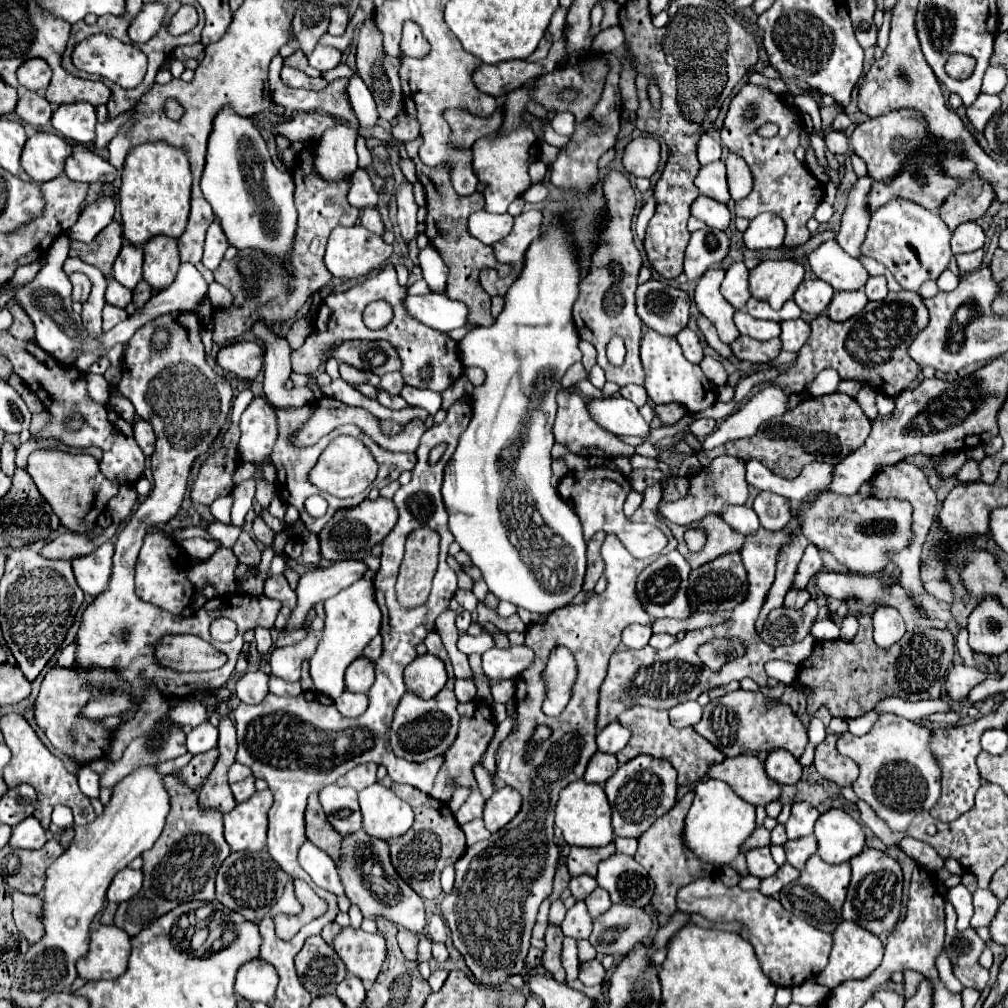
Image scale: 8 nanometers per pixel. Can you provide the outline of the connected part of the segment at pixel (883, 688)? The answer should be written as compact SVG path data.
M864 613L858 617L860 629L852 641L816 641L812 655L800 663L800 683L816 691L816 705L826 705L834 717L854 719L876 707L878 699L896 695L908 701L940 699L946 671L954 657L954 635L936 627L916 627L890 649L880 649L872 641L872 621Z

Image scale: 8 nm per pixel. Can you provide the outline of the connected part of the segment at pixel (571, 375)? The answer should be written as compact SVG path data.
M576 363L576 365L562 377L562 385L564 385L564 387L572 387L572 385L580 383L582 379L586 379L586 371L584 371L582 363Z

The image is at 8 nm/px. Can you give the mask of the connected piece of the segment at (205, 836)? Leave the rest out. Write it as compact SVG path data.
M166 775L164 787L170 797L170 811L166 817L166 827L158 837L158 843L150 851L142 853L144 859L144 885L136 899L118 905L116 925L134 937L142 927L150 925L160 915L172 911L174 907L202 899L214 901L214 877L222 861L230 855L226 839L222 835L222 813L202 811L198 807L196 791L188 789L174 775Z

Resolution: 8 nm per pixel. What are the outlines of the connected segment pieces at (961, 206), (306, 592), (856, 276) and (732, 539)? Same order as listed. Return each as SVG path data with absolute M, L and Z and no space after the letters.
M944 159L944 167L948 175L958 175L964 181L962 189L954 191L954 195L948 195L946 205L942 205L938 211L950 231L954 231L960 223L982 217L994 201L994 191L980 179L974 179L972 163L962 159Z
M346 559L346 561L336 561L328 567L322 569L312 569L300 577L298 583L298 607L292 613L292 619L288 621L286 631L300 629L304 623L304 617L308 609L318 603L326 601L328 597L336 595L340 589L352 585L354 581L362 579L366 575L368 567L360 559Z
M836 239L824 241L814 253L808 255L808 263L814 271L814 275L834 287L834 291L856 291L862 289L868 271L862 267L862 263L836 243Z
M706 515L702 521L696 523L696 527L702 527L708 533L708 543L700 553L690 553L684 547L682 533L680 533L682 529L680 527L672 529L674 537L678 539L678 551L684 555L684 559L690 563L692 569L696 569L696 567L700 567L700 565L704 565L708 561L714 561L716 557L720 557L724 553L740 551L742 545L744 545L744 535L734 533L718 515Z

